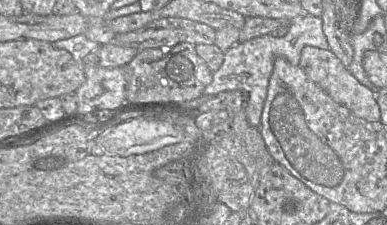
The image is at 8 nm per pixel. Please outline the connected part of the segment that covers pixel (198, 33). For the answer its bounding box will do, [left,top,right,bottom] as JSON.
[113,17,216,51]

